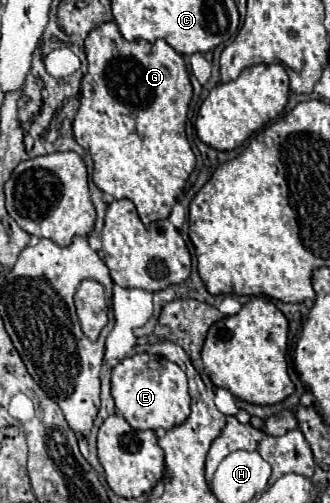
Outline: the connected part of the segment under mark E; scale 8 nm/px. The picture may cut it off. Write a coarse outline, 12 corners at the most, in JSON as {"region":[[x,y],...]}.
{"region":[[155,354],[113,368],[117,412],[135,430],[191,412],[185,372]]}

